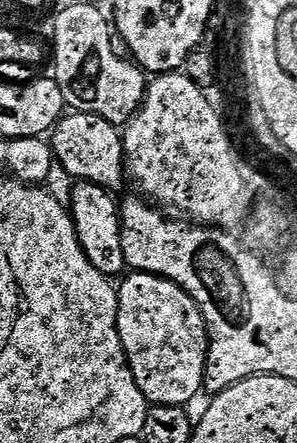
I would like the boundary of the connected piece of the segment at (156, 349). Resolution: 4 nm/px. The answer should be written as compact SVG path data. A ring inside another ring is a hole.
M133 271L124 279L125 284L119 287L123 335L139 371L141 366L146 396L166 407L189 405L206 386L205 369L211 362L211 327L205 324L200 305L182 284L163 275Z

